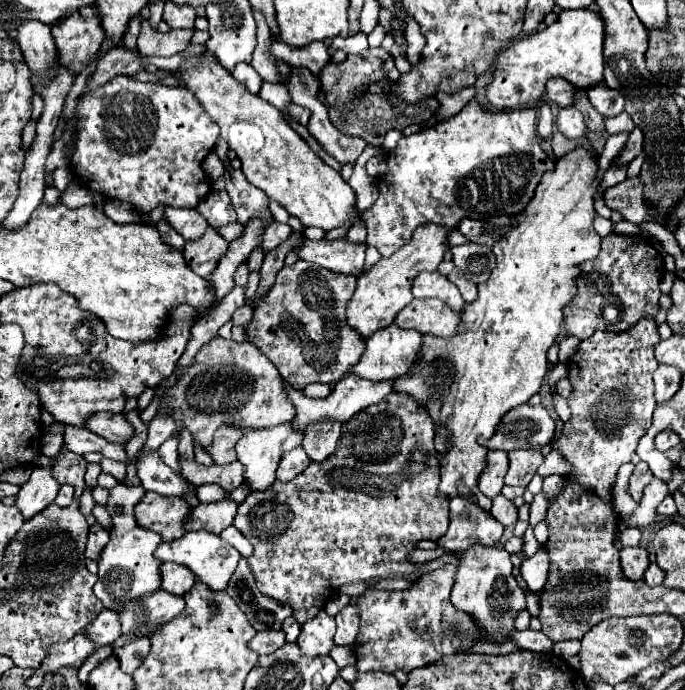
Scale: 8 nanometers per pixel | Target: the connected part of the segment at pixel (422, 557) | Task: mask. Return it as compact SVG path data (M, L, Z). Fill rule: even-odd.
M441 548L439 550L413 550L407 558L411 558L411 562L415 564L427 564L427 562L433 562L441 554L445 554Z

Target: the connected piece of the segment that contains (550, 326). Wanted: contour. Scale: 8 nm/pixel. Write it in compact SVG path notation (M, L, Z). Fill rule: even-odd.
M575 148L557 160L555 170L543 174L535 196L515 218L517 224L509 228L503 238L499 238L499 242L495 242L493 254L497 258L497 268L491 272L487 282L477 286L479 298L473 304L465 304L459 334L453 338L433 338L431 334L425 334L421 346L423 358L411 368L409 376L397 378L393 382L395 392L419 398L431 414L433 422L437 426L443 424L451 434L451 448L445 456L439 456L439 494L443 496L453 498L457 494L457 482L463 480L465 486L477 496L477 504L485 511L491 509L491 500L477 488L477 478L487 464L487 448L477 444L477 438L489 440L503 414L519 404L525 404L541 388L549 364L547 350L553 346L553 342L557 342L561 334L563 308L577 294L577 278L581 274L579 264L587 258L595 258L601 250L601 238L593 228L595 194L601 184L597 170L597 154L589 152L587 148Z

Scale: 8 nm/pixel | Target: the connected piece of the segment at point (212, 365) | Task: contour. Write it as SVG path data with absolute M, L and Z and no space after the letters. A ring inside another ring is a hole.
M215 336L199 350L193 364L183 370L179 384L161 398L161 408L167 406L173 408L179 426L173 436L181 436L181 430L187 428L203 448L211 444L213 432L221 424L251 430L287 424L295 418L295 406L275 366L249 342L239 344L221 336Z

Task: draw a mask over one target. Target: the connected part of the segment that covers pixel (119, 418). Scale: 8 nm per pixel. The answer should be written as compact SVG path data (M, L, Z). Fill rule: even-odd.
M111 412L93 414L87 420L87 428L91 428L91 432L99 434L101 438L105 438L107 442L113 442L113 444L125 444L135 434L133 426L127 422L127 418L123 414L111 414Z

